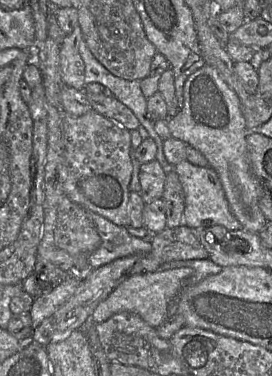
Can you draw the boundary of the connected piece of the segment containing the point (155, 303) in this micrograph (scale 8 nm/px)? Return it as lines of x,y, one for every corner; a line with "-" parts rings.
181,267
131,276
120,283
111,294
96,307
90,319
98,324
106,321
114,314
132,312
139,315
151,327
157,328
168,318
170,301
183,290
183,282
192,274
193,270
190,267

